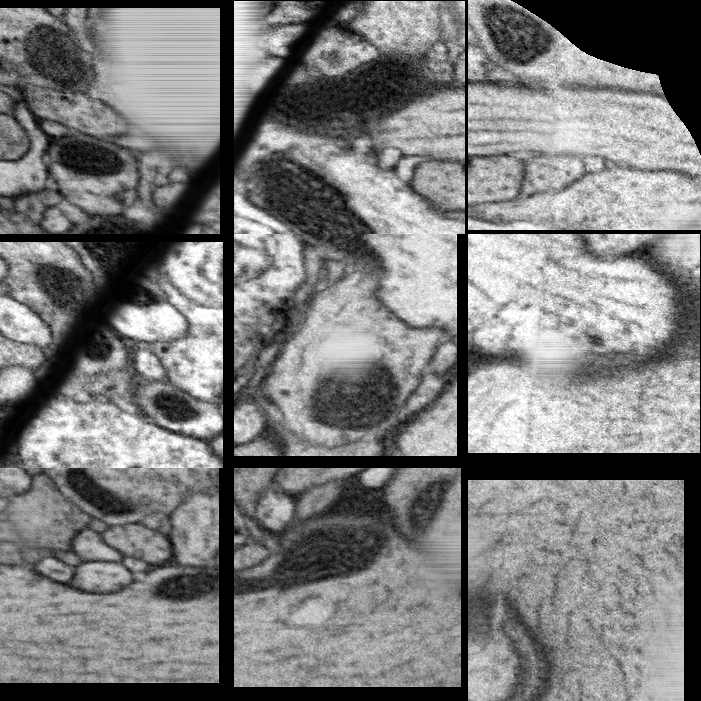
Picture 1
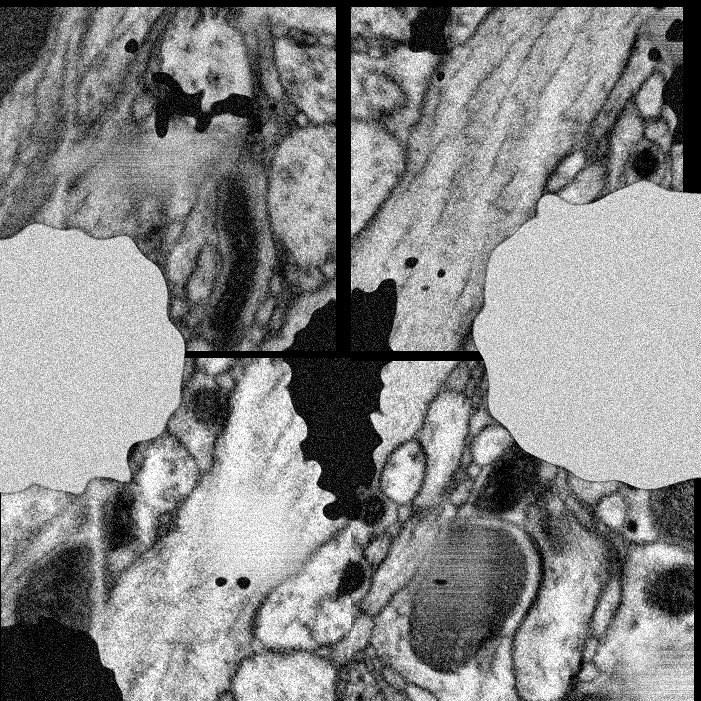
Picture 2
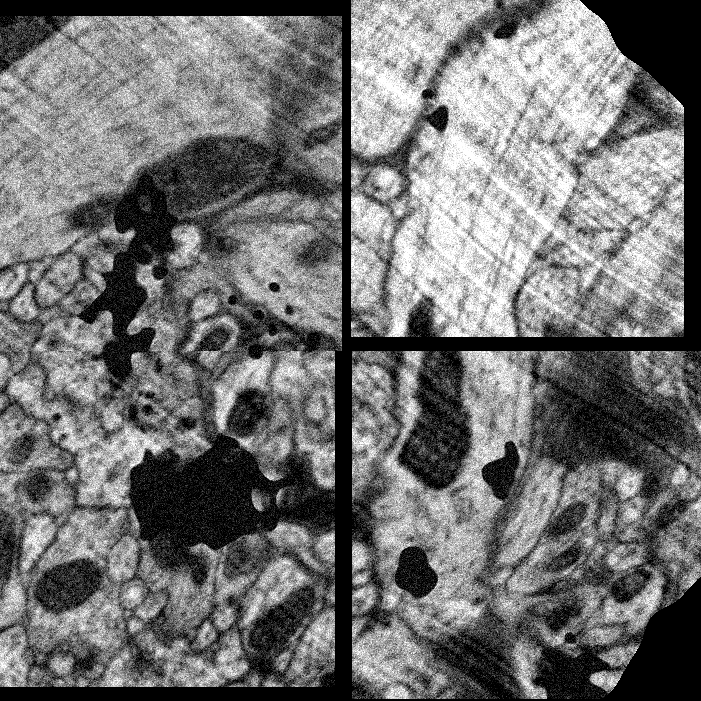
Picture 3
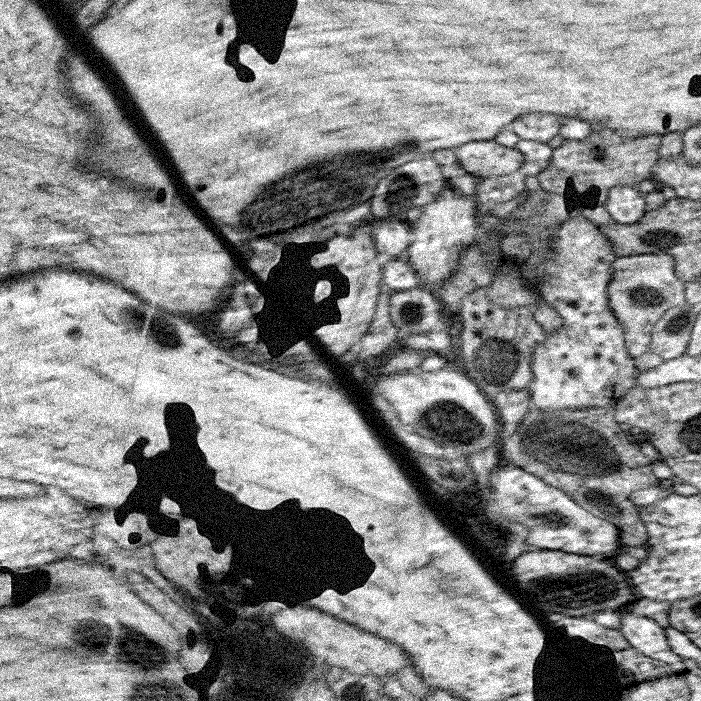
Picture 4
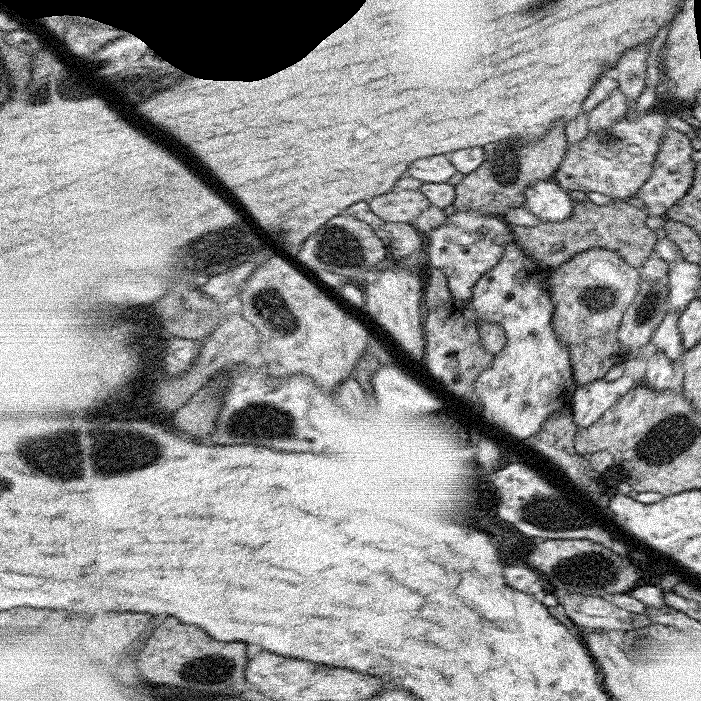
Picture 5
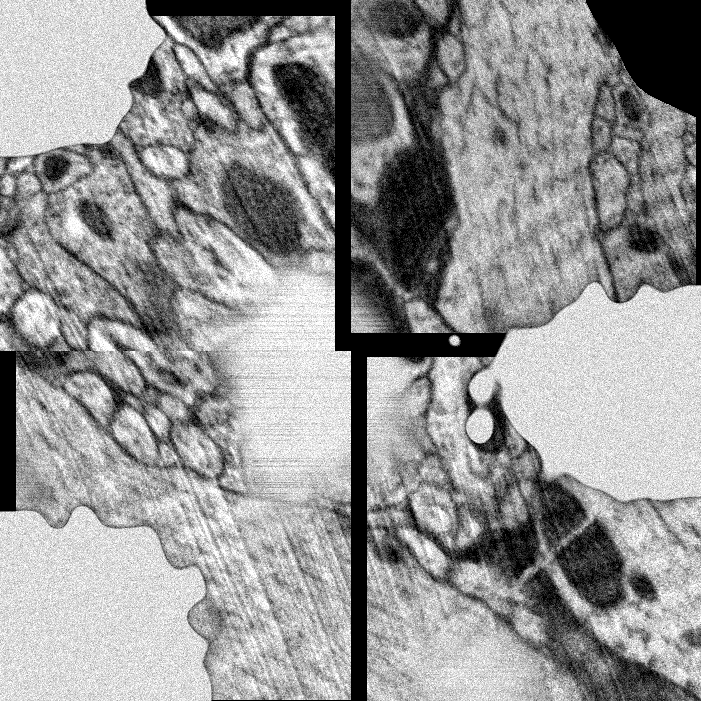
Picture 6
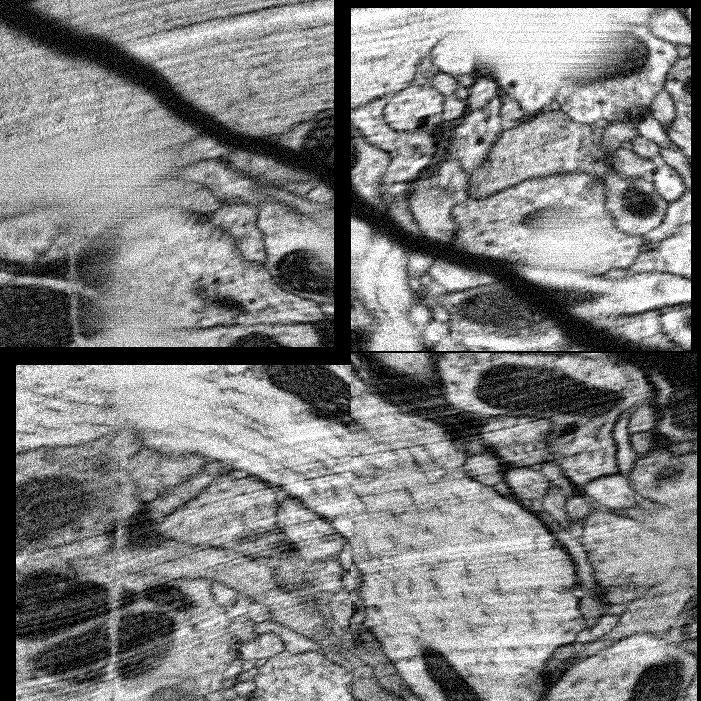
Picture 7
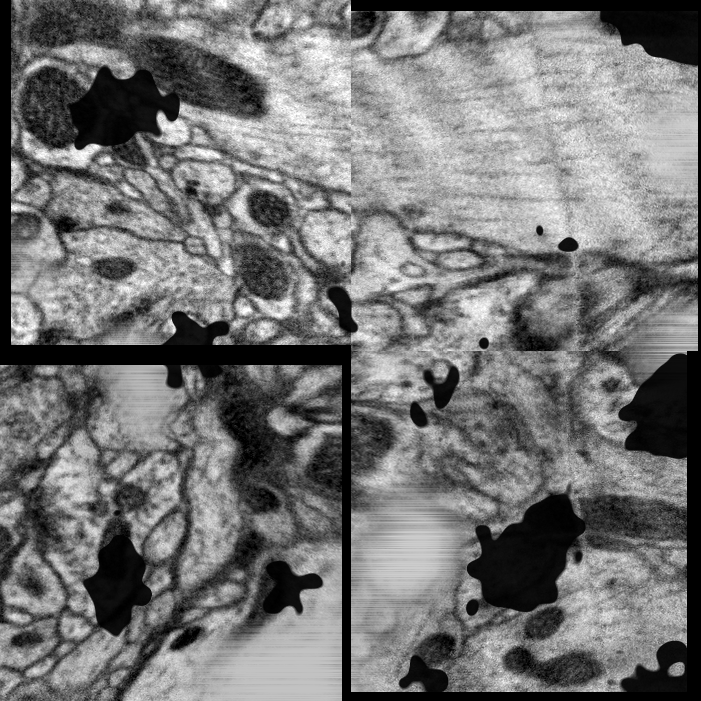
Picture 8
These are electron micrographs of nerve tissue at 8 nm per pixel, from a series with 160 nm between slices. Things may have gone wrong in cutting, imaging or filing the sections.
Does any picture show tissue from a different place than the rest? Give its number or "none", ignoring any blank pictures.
2

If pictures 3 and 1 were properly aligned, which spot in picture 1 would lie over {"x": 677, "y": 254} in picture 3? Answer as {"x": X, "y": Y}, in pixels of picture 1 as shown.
{"x": 609, "y": 101}

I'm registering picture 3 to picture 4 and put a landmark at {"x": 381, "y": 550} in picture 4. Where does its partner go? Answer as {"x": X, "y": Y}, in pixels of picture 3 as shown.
{"x": 459, "y": 461}

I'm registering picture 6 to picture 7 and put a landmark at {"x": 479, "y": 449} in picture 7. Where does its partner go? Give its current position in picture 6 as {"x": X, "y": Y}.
{"x": 437, "y": 77}

